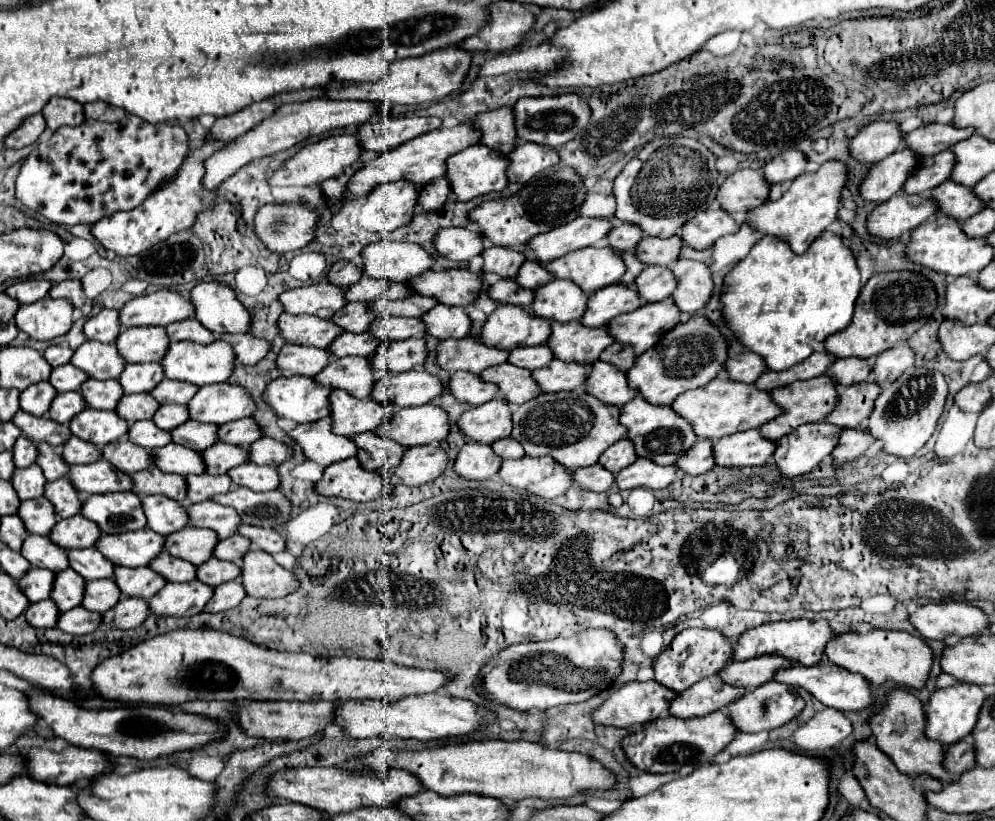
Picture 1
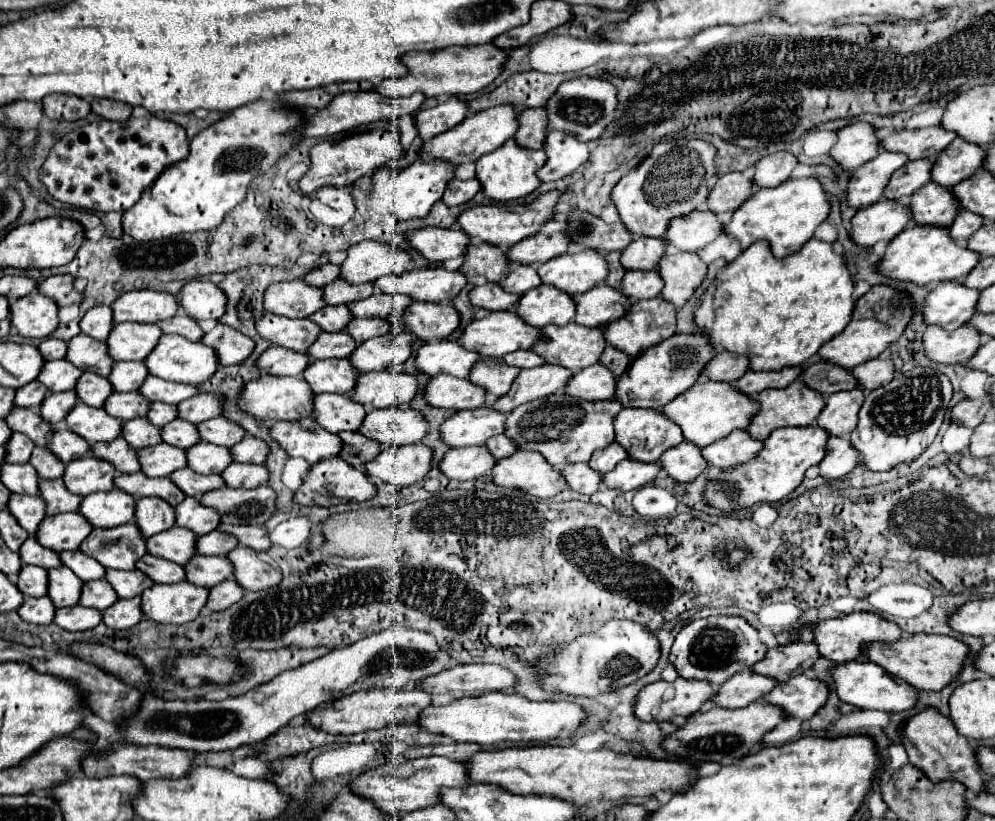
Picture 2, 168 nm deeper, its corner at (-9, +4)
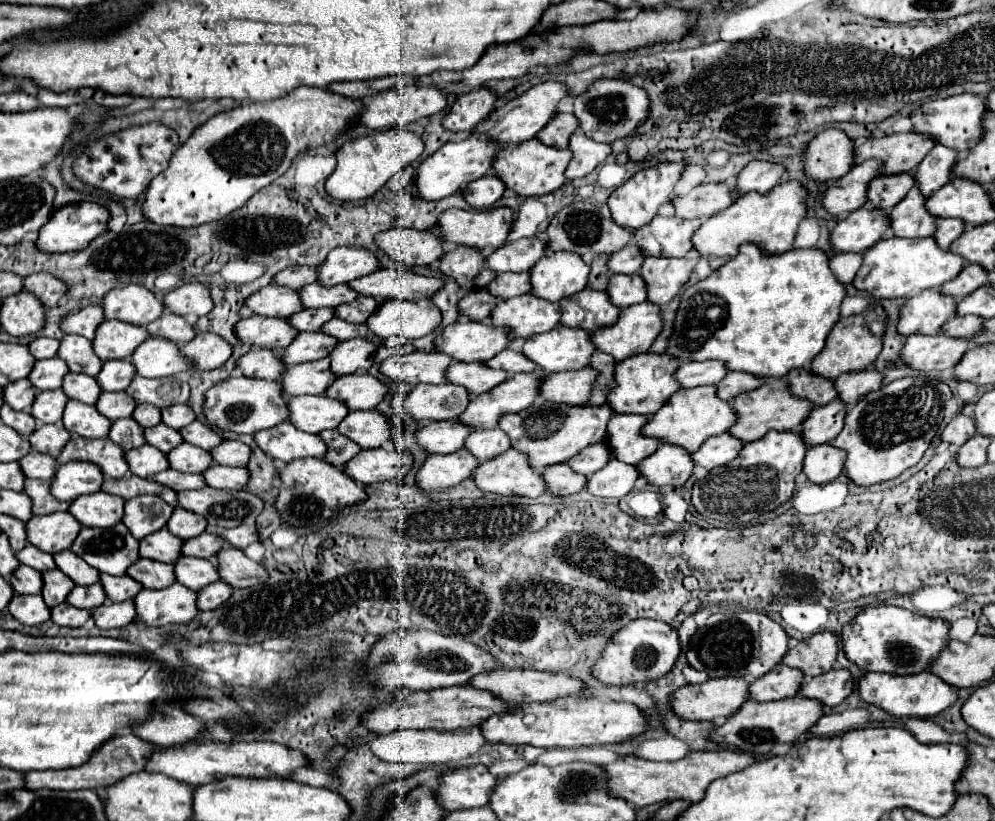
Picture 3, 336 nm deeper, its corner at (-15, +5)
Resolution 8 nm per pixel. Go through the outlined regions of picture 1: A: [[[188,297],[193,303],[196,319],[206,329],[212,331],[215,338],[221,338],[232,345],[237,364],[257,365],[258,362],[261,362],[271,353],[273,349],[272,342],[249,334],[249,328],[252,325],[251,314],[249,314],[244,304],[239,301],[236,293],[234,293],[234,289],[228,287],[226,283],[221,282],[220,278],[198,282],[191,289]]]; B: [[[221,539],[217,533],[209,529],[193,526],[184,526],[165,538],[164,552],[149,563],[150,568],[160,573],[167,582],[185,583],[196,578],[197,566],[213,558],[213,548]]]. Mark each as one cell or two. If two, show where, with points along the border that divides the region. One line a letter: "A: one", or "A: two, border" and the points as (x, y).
A: two, border (248, 333), (225, 333), (221, 337)
B: two, border (164, 552), (166, 551), (197, 565)

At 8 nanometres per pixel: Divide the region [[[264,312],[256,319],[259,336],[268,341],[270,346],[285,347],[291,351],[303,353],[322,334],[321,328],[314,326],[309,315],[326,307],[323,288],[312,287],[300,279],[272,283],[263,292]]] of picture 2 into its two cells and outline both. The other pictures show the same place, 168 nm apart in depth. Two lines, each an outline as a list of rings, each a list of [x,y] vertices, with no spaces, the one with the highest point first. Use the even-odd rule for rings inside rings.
[[[300,279],[272,283],[263,292],[264,312],[290,318],[308,318],[309,315],[326,307],[323,288],[312,287]]]
[[[267,312],[256,319],[256,330],[270,346],[285,347],[299,353],[307,350],[322,334],[321,328],[314,326],[309,318],[290,318]]]

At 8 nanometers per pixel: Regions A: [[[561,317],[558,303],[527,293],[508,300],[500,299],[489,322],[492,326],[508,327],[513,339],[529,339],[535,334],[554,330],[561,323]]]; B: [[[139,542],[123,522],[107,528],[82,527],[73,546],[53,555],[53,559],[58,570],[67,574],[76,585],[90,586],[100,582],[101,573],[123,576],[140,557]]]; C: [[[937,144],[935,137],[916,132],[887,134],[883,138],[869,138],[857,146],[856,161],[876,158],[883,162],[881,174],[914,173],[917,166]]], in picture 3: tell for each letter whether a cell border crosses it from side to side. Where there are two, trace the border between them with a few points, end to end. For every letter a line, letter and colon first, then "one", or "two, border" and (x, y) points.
A: one
B: two, border (69, 549), (85, 561), (100, 573)
C: one

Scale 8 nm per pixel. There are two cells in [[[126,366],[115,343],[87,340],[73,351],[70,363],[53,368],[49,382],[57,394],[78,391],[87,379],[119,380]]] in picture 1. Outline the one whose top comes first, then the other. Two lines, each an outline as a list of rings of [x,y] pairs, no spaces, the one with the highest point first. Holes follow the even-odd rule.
[[[94,340],[85,341],[73,351],[70,363],[96,380],[119,380],[121,371],[127,366],[115,343],[105,344]]]
[[[71,363],[53,368],[49,375],[49,382],[57,394],[78,391],[87,379],[91,379],[90,374],[72,366]]]

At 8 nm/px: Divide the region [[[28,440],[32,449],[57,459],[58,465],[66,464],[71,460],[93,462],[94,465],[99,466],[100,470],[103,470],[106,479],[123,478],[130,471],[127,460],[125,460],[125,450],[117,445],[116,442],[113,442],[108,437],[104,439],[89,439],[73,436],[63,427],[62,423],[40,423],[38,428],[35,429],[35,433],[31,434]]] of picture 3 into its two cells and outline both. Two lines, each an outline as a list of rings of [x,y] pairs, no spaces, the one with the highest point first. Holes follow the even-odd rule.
[[[40,423],[28,440],[32,449],[56,459],[63,452],[64,446],[67,446],[68,442],[72,440],[72,437],[73,435],[63,427],[62,423]]]
[[[73,436],[56,459],[58,465],[71,460],[93,462],[103,470],[106,479],[123,478],[130,471],[125,460],[125,450],[108,437],[89,439]]]

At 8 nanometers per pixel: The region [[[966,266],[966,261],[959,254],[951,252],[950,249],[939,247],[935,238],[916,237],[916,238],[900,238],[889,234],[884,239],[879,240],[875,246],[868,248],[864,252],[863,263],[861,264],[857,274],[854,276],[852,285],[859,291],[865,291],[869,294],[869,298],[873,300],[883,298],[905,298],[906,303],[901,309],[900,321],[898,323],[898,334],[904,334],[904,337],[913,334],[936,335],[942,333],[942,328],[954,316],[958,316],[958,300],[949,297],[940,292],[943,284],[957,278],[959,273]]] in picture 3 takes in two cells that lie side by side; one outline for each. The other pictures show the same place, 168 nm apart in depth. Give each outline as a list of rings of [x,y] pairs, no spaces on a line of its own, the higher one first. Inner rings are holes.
[[[889,234],[875,246],[864,252],[863,263],[854,276],[852,285],[865,291],[873,300],[883,298],[905,298],[921,293],[923,290],[938,290],[943,284],[957,278],[966,266],[966,261],[950,249],[939,247],[935,238],[900,238]]]
[[[927,289],[911,295],[901,309],[898,334],[936,335],[954,316],[958,316],[958,300],[942,294],[940,289]]]

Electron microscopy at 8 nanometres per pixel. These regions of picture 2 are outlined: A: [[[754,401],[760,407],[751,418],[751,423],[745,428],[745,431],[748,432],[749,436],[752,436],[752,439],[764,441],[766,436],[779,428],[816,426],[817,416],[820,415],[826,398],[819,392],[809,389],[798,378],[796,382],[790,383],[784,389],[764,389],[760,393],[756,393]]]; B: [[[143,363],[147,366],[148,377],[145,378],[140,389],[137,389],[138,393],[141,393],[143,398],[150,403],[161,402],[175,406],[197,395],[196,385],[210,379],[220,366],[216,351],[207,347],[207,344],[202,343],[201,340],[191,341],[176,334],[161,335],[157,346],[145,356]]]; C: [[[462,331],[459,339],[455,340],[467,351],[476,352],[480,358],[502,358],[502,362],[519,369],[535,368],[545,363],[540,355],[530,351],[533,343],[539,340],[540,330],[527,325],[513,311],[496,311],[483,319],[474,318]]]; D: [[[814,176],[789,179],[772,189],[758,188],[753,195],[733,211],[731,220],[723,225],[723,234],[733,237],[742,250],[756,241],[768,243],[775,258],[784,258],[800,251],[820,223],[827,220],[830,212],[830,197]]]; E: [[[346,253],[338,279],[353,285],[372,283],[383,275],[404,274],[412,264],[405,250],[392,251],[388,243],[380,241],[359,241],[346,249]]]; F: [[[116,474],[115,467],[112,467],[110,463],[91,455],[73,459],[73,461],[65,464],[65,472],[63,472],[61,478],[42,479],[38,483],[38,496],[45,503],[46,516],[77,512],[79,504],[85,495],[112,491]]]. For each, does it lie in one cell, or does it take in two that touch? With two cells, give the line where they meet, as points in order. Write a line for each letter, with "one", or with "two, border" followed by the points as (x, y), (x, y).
A: one
B: two, border (148, 375), (152, 374), (164, 380), (185, 382), (195, 386)
C: two, border (529, 349), (518, 348), (506, 353), (502, 358)
D: one
E: one
F: two, border (60, 478), (70, 492), (82, 497)

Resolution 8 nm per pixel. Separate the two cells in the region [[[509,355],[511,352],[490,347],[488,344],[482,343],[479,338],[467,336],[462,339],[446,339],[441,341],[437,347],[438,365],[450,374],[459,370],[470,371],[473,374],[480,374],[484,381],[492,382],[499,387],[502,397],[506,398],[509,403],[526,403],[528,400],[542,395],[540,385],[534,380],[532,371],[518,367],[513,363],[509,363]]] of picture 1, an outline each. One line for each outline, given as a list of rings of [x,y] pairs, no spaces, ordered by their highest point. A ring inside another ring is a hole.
[[[479,338],[446,339],[437,347],[438,365],[450,374],[459,370],[479,374],[488,367],[508,362],[511,352],[490,347]]]
[[[513,363],[494,365],[479,374],[484,381],[496,384],[499,387],[500,395],[509,403],[520,405],[543,393],[538,382],[534,380],[532,371]]]

